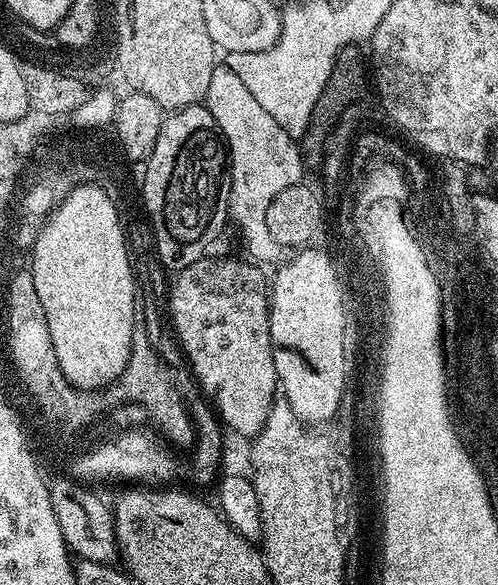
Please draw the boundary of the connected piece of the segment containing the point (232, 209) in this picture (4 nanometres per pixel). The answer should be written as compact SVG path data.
M224 65L214 66L211 73L211 85L207 85L207 93L203 100L204 106L209 108L211 117L215 117L217 127L227 144L227 215L237 226L245 247L249 250L248 258L261 265L273 265L273 255L277 255L277 247L273 247L273 239L269 239L269 231L265 231L265 203L273 199L273 191L281 191L285 183L302 182L303 177L303 151L295 139L288 135L275 117L255 101L255 96L243 85L243 80L231 69Z

